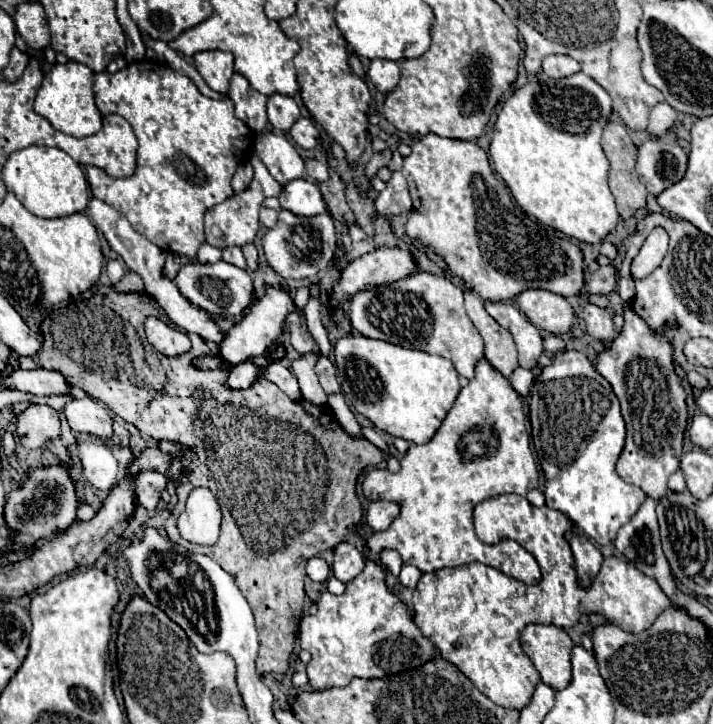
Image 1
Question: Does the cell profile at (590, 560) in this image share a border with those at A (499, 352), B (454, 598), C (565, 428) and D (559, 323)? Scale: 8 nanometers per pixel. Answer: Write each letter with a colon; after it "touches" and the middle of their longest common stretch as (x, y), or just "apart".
A: apart
B: touches (575, 570)
C: touches (588, 537)
D: apart

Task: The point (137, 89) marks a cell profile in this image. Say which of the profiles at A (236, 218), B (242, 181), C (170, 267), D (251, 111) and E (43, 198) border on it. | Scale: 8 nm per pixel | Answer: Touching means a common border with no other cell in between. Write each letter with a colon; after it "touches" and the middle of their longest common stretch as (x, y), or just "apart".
A: touches (208, 209)
B: touches (233, 176)
C: touches (175, 253)
D: touches (237, 116)
E: touches (87, 181)

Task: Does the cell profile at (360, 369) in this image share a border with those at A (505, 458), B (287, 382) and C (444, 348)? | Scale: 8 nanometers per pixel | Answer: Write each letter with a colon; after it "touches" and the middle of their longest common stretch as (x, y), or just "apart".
A: touches (441, 422)
B: apart
C: touches (410, 348)

